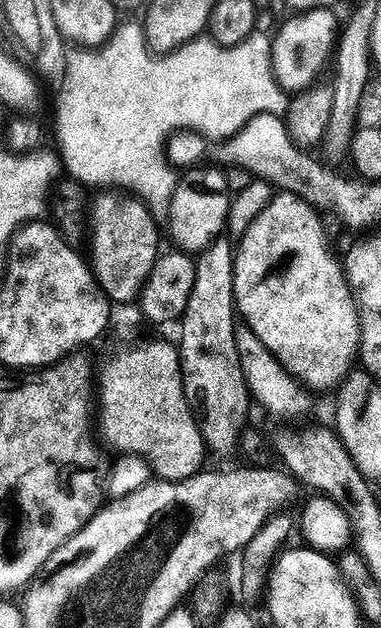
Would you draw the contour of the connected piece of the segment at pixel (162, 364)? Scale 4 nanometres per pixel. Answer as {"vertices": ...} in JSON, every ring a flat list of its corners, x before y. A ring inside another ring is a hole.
{"vertices":[[154,342,151,346,142,346,139,350,122,355,107,368,102,384,106,388,106,410,110,413,111,424,114,425,114,442,119,446,119,451,145,457,153,473,164,482,180,483,203,469,202,461,208,458,208,451,199,419,196,414,194,418,190,411,191,403,182,387,182,360,177,345]]}

